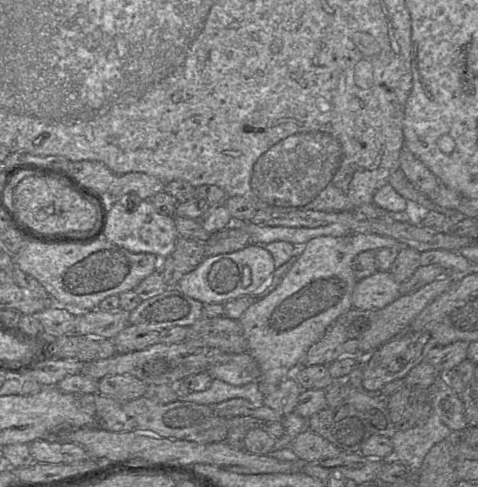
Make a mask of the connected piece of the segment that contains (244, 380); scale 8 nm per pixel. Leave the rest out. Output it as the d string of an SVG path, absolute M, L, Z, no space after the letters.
M248 353L221 354L206 372L212 379L219 379L234 386L242 386L258 381L261 370L257 361Z

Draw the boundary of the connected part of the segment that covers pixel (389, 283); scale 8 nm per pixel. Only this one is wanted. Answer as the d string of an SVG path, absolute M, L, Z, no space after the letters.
M377 270L372 275L358 280L352 293L352 306L356 309L381 309L399 296L400 283L390 271Z

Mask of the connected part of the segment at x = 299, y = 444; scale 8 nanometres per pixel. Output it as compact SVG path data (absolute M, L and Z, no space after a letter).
M310 429L299 433L291 442L290 448L303 463L336 458L342 452L327 439Z

